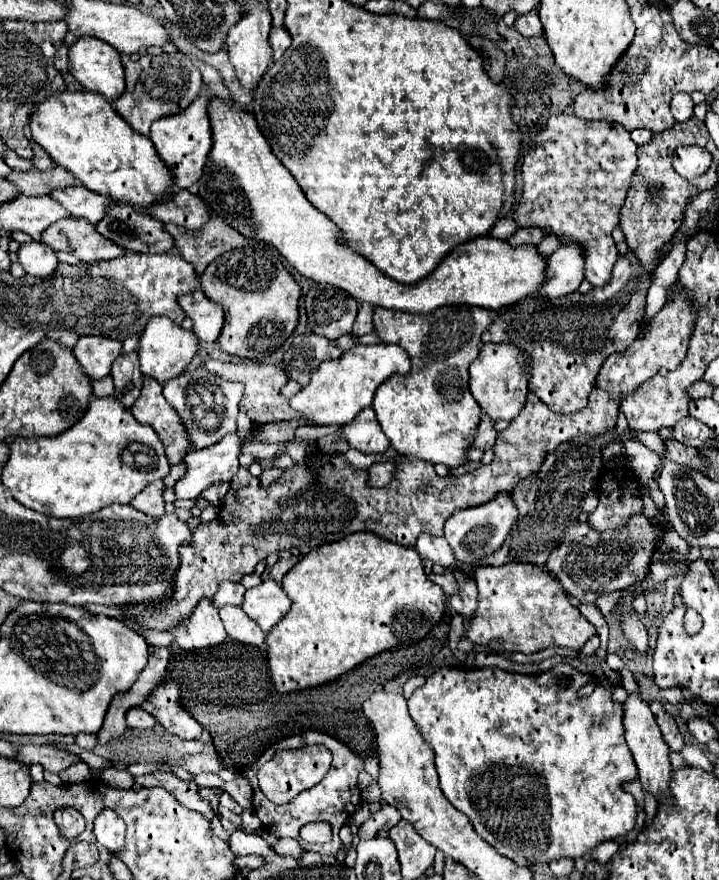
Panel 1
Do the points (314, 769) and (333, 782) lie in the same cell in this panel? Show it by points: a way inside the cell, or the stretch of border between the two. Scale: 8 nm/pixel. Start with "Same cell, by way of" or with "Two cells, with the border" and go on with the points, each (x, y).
Two cells, with the border (269, 799), (275, 804), (290, 803), (300, 793), (317, 785), (328, 774), (333, 759), (331, 751), (322, 744), (305, 746)

